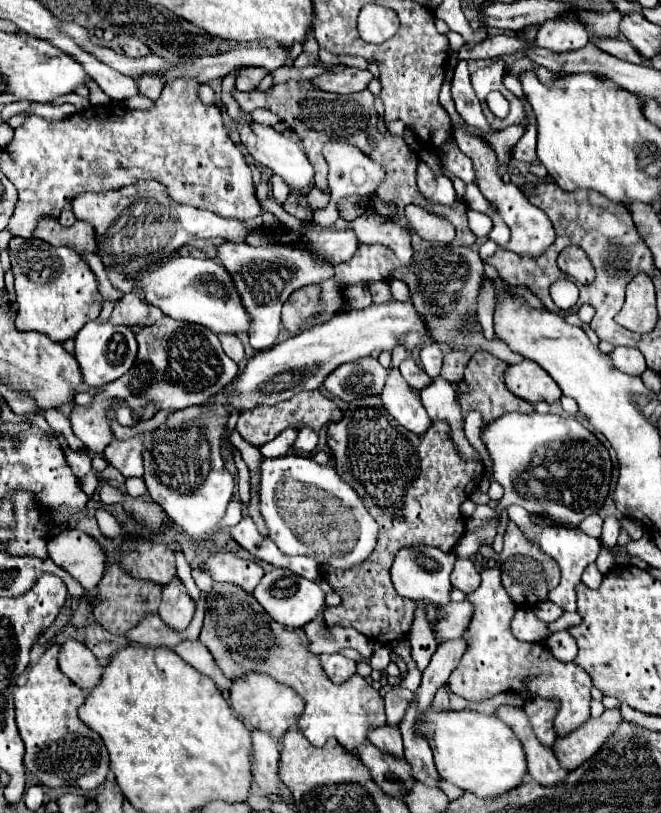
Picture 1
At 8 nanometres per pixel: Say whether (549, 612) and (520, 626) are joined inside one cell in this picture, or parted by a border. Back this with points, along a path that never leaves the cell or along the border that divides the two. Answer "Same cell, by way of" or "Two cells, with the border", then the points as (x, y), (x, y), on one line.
Two cells, with the border (532, 608), (532, 610), (535, 612), (535, 615), (537, 615), (537, 617), (541, 619), (541, 621), (544, 621), (548, 624)

